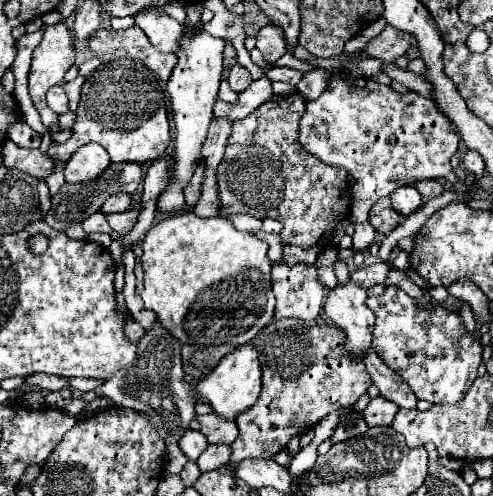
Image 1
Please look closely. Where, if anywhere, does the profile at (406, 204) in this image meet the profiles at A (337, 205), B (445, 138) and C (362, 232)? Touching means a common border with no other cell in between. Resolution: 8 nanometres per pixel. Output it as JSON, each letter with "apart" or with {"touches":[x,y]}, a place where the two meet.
{"A":"apart","B":{"touches":[400,186]},"C":"apart"}

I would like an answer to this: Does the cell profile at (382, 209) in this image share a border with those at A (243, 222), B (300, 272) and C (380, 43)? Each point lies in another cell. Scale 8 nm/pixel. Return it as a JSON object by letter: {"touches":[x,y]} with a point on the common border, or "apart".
{"A":"apart","B":"apart","C":"apart"}

